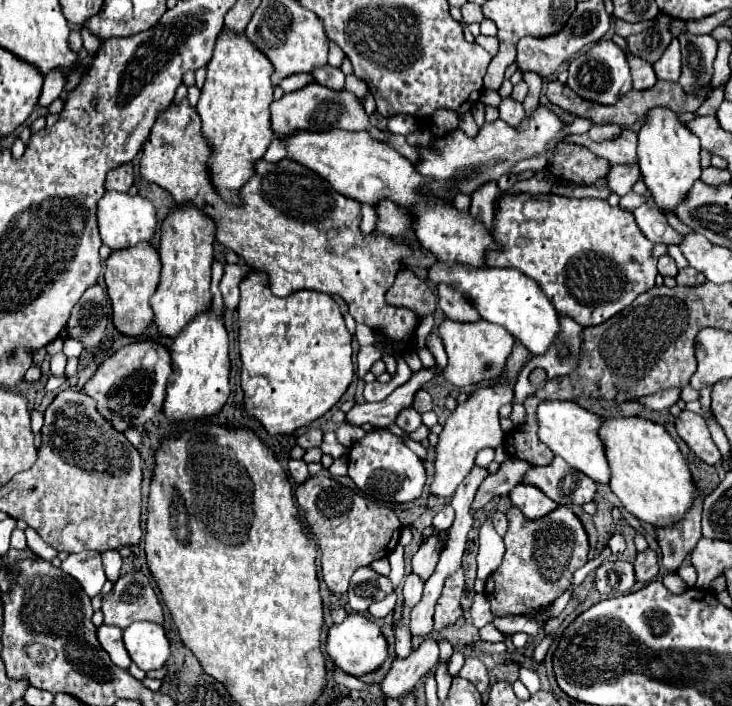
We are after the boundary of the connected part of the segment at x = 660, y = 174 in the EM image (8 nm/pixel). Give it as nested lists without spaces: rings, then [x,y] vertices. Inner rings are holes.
[[[653,108],[645,118],[645,124],[639,132],[637,144],[637,166],[641,178],[661,212],[675,214],[675,208],[685,202],[687,192],[699,180],[701,166],[699,166],[699,138],[685,128],[683,122],[677,120],[677,114],[667,108]]]

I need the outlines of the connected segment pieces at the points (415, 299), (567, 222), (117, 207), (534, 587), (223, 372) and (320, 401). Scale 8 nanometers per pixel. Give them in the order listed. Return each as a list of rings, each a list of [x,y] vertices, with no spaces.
[[[401,270],[395,284],[387,292],[387,302],[393,306],[407,306],[417,312],[419,318],[423,318],[435,310],[437,296],[429,284],[415,276],[413,270]]]
[[[515,194],[505,196],[499,202],[495,216],[493,236],[503,244],[501,252],[487,254],[489,268],[515,268],[525,276],[533,278],[545,296],[553,302],[561,316],[575,318],[583,328],[603,324],[611,316],[627,308],[639,294],[651,290],[657,278],[657,260],[653,258],[653,242],[649,242],[639,230],[631,212],[609,206],[607,200],[597,198],[563,198],[555,194],[531,196]]]
[[[105,192],[105,196],[99,200],[97,208],[97,224],[99,234],[105,246],[111,250],[123,250],[129,246],[137,246],[139,242],[151,242],[157,230],[157,212],[149,198],[143,196],[129,196],[121,192]]]
[[[515,506],[507,512],[509,530],[505,534],[505,554],[501,566],[485,582],[485,598],[495,616],[527,616],[555,602],[573,584],[573,572],[589,560],[587,534],[579,518],[567,508],[557,506],[539,520],[527,520]]]
[[[211,310],[189,322],[173,342],[173,372],[167,384],[163,414],[171,422],[189,422],[195,418],[215,416],[229,398],[229,338],[223,318]]]
[[[249,272],[241,288],[239,302],[239,354],[241,354],[241,388],[245,392],[245,410],[257,418],[269,434],[293,434],[297,428],[321,418],[345,394],[353,380],[351,334],[345,328],[337,302],[323,292],[299,290],[285,298],[271,294],[263,272]]]

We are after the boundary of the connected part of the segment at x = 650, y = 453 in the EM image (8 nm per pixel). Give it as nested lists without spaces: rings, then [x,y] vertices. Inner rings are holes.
[[[605,418],[601,440],[607,450],[611,466],[611,492],[619,498],[621,506],[641,522],[655,528],[675,526],[683,514],[693,506],[695,484],[691,470],[679,452],[677,442],[667,430],[643,418]]]

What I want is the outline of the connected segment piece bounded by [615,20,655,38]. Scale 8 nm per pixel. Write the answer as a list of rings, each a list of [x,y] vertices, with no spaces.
[[[615,20],[615,32],[619,36],[631,36],[631,34],[639,34],[643,32],[645,28],[651,28],[655,26],[655,22],[639,22],[639,24],[629,24],[629,22],[623,22],[623,20]]]

